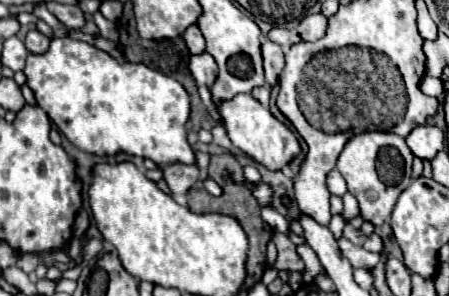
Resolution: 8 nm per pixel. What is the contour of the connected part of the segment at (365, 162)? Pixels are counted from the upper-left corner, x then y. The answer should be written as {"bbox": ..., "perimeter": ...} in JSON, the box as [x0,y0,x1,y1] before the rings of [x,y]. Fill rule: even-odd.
{"bbox":[337,132,413,226],"perimeter":[[[361,132],[355,134],[343,148],[337,160],[337,170],[347,182],[349,192],[357,198],[361,208],[361,218],[373,226],[381,226],[391,218],[397,196],[411,184],[411,164],[413,154],[405,144],[405,138],[393,132]],[[383,170],[383,178],[379,174]]]}

